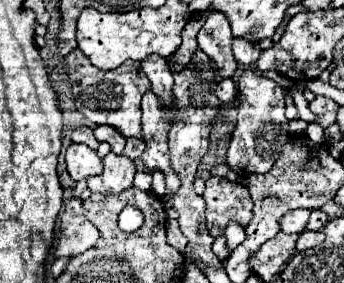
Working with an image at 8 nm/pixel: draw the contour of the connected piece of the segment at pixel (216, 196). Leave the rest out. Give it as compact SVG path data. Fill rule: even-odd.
M226 178L206 180L202 194L206 202L206 226L212 238L220 236L230 220L246 226L252 216L252 200L244 184L230 182Z

